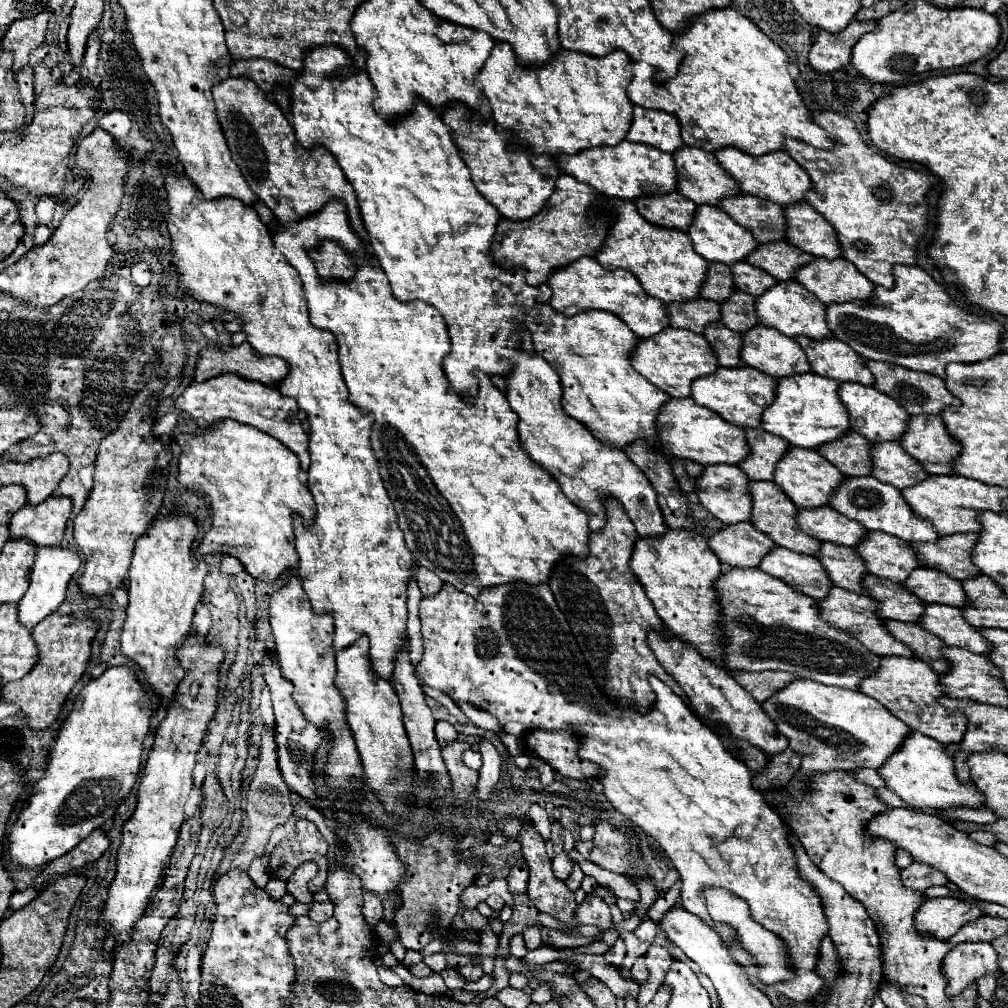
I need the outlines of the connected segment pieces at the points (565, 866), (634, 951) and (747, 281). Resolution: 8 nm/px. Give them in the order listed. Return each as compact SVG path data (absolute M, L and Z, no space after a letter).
M560 852L554 860L552 860L552 870L554 870L554 876L560 878L560 880L566 880L572 872L572 860L568 854Z
M622 931L619 937L624 940L626 946L626 955L622 963L623 967L621 967L620 975L623 978L632 979L632 965L640 955L648 951L650 944L638 940L633 932Z
M736 262L730 266L730 270L732 270L734 286L752 296L760 296L764 290L776 284L776 278L772 278L768 272L756 266L750 266L748 262Z

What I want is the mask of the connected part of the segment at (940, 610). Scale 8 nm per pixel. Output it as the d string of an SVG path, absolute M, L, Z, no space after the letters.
M924 604L918 624L930 634L938 636L946 646L960 646L974 654L990 652L986 638L982 638L980 632L964 620L958 608L944 604Z

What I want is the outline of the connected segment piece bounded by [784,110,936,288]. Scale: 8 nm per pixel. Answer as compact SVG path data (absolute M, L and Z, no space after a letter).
M822 110L812 112L812 120L828 132L836 150L820 150L796 142L794 138L784 142L784 150L812 180L812 188L806 192L806 202L834 226L842 256L876 286L892 288L892 266L916 262L914 246L926 230L926 192L930 190L930 184L936 182L936 176L902 168L876 154L864 144L850 118Z

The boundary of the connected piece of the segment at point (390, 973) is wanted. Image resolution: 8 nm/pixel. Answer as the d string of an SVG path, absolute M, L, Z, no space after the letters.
M378 966L378 974L380 974L380 980L386 984L386 986L402 986L404 980L388 966Z

